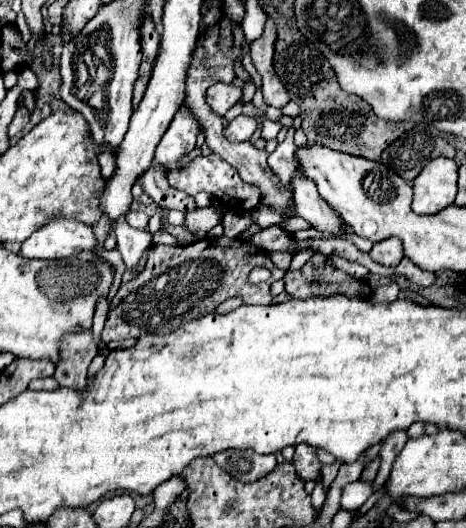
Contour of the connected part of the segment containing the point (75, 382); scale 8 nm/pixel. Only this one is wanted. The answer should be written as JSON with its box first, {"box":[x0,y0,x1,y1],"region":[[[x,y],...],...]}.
{"box":[53,331,97,391],"region":[[[91,331],[67,335],[61,343],[61,359],[53,377],[61,387],[83,391],[87,387],[87,367],[95,355],[97,345]]]}

